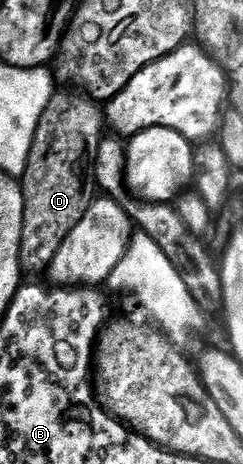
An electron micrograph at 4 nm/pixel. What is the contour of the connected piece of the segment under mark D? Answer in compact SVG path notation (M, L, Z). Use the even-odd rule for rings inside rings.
M53 93L46 112L42 112L42 120L38 120L38 128L34 132L34 144L30 144L30 160L26 160L26 172L22 179L24 188L24 215L22 216L22 244L20 245L21 275L40 274L51 267L54 256L58 256L58 248L62 248L62 240L74 232L78 220L86 216L86 212L94 201L94 155L102 141L102 110L95 101L84 96L71 98L68 94Z

